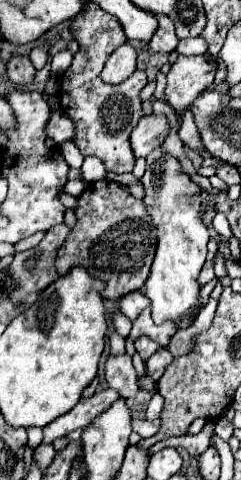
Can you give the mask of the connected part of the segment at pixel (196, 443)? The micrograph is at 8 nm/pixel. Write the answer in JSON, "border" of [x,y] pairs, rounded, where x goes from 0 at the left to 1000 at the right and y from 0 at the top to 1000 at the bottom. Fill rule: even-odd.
{"border":[[[855,877],[846,894],[822,906],[755,906],[755,910],[705,910],[705,915],[656,919],[647,927],[631,927],[614,935],[614,952],[647,948],[672,931],[755,931],[797,952],[830,952],[871,931],[871,915],[880,915],[880,902],[888,902],[888,885],[896,885],[896,877]]]}

